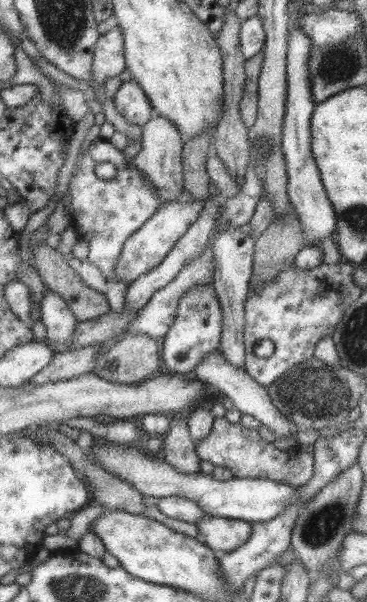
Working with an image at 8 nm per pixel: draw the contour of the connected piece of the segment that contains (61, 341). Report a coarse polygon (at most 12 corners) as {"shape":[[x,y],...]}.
{"shape":[[48,289],[39,303],[46,339],[66,350],[77,323],[63,298]]}

